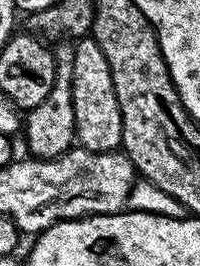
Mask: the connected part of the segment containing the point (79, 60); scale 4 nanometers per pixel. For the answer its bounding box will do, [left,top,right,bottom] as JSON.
[72,36,122,152]

